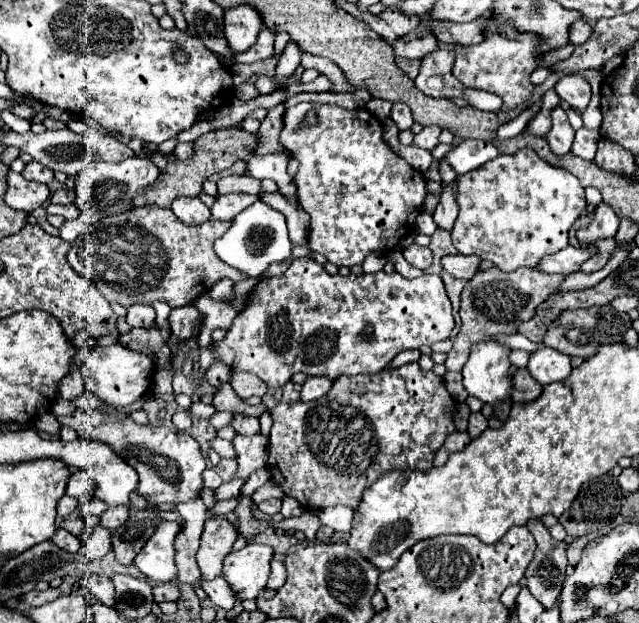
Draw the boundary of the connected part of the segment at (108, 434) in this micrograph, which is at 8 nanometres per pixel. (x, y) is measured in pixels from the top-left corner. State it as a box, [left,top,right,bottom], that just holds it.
[58,409,206,505]

